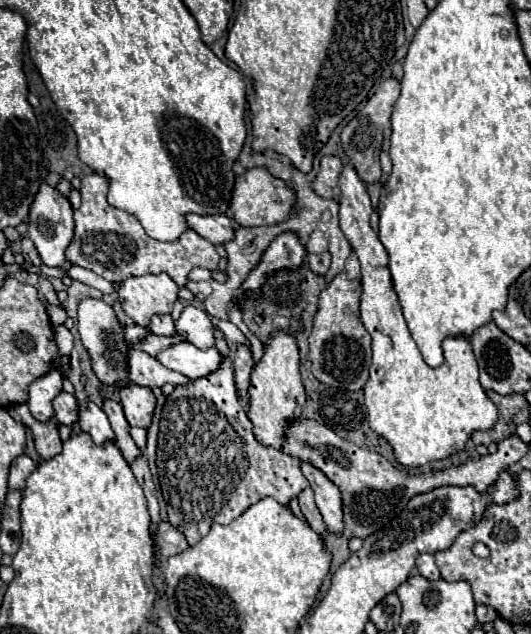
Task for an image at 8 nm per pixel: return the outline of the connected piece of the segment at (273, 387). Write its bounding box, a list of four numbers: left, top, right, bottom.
[249,330,305,448]

